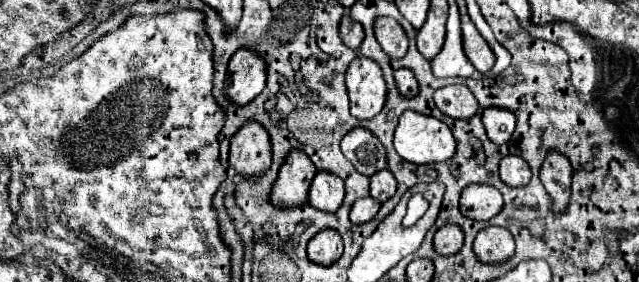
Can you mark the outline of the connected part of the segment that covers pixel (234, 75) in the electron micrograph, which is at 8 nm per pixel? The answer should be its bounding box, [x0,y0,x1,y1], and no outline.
[225,49,265,107]

